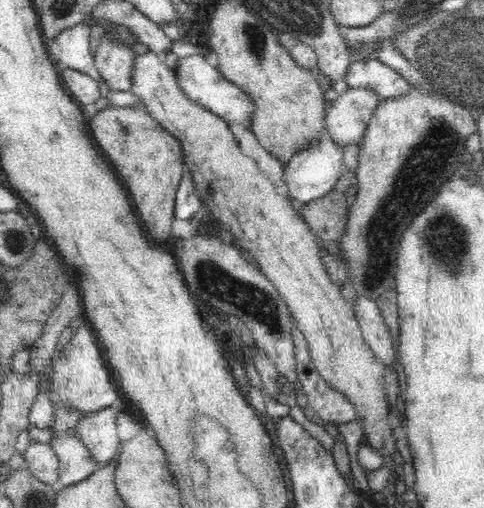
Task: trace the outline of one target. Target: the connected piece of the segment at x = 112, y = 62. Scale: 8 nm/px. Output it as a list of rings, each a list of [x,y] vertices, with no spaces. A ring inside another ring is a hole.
[[[102,37],[94,61],[100,77],[108,85],[108,89],[130,90],[134,81],[134,51],[126,45],[118,45],[116,41],[108,41]]]

